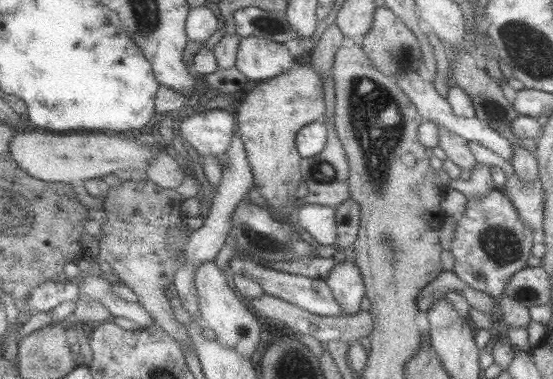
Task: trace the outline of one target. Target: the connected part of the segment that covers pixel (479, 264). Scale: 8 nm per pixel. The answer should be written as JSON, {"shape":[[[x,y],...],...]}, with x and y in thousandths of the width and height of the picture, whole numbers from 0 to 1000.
{"shape":[[[901,496],[877,517],[848,522],[841,559],[830,565],[825,578],[826,594],[814,646],[814,662],[821,675],[819,715],[859,765],[870,765],[901,792],[913,770],[924,731],[937,712],[949,707],[953,681],[962,675],[964,607],[939,575],[939,562],[917,512]]]}

